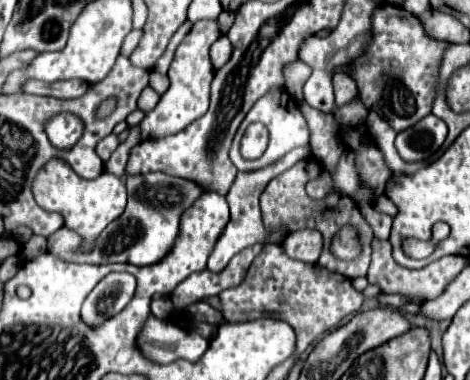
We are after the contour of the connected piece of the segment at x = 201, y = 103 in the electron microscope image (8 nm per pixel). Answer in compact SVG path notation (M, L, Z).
M197 21L193 25L193 29L187 33L183 43L175 51L175 59L169 69L171 87L161 95L161 101L157 103L157 107L153 111L149 111L145 115L145 119L139 123L139 131L141 131L143 141L175 135L177 131L187 127L187 123L193 123L193 119L199 119L201 115L207 113L209 85L213 79L213 65L209 59L209 47L219 37L221 35L219 35L219 27L215 21Z

